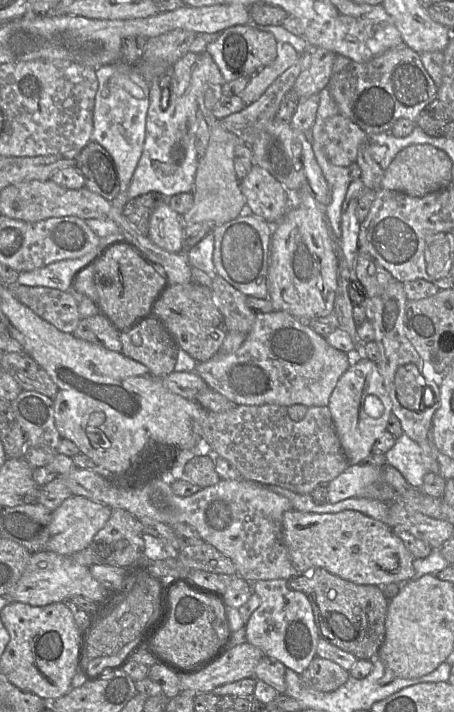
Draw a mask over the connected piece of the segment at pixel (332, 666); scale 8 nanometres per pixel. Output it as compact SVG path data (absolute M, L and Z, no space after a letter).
M315 656L305 671L300 674L303 687L320 692L332 692L343 685L350 674L337 663Z

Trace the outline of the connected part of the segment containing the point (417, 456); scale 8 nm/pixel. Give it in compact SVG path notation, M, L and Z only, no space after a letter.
M406 433L397 438L394 446L385 453L387 463L396 468L414 488L421 488L428 472L418 443Z

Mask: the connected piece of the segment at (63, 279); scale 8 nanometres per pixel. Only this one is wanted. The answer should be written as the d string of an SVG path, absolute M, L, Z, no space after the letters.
M121 232L100 238L98 247L80 258L61 260L32 271L19 272L17 283L24 286L43 286L69 292L70 287L73 287L73 279L76 274L95 261L97 252L104 245L117 239L124 239Z

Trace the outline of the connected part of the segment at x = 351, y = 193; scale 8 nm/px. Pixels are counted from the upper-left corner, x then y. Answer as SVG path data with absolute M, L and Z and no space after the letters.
M361 178L353 180L347 190L341 212L341 249L350 272L350 281L356 278L356 258L359 251L360 222L356 216L358 200L366 189Z

